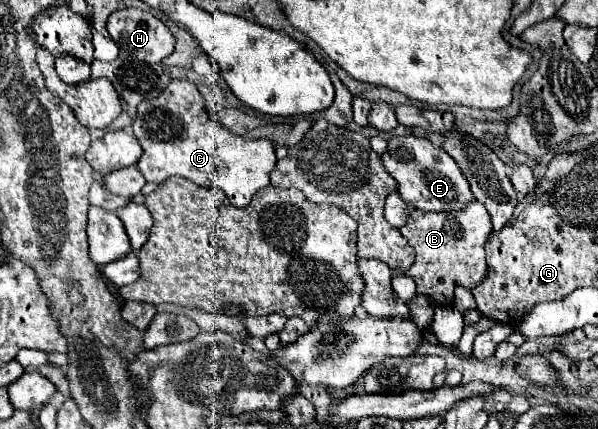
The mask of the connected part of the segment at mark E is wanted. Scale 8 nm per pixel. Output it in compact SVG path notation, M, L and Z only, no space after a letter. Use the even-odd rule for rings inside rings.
M404 135L404 137L392 137L388 141L388 149L382 155L382 163L386 171L398 181L398 193L400 197L414 205L420 211L458 211L462 209L470 199L472 191L462 175L456 161L442 151L440 147L432 145L428 139Z

